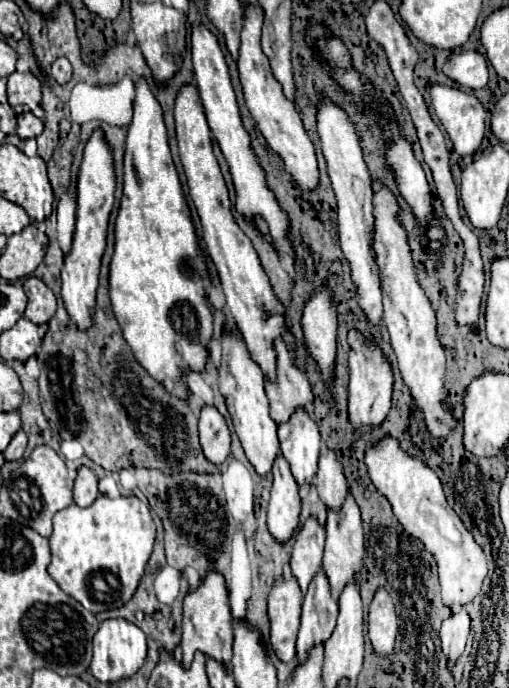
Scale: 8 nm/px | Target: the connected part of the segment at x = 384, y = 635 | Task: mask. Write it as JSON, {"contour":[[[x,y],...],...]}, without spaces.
{"contour":[[[380,589],[374,595],[374,601],[372,601],[370,613],[368,613],[368,637],[370,637],[372,647],[378,657],[392,655],[396,633],[398,633],[398,625],[396,625],[394,603],[392,603],[390,595],[384,589]]]}

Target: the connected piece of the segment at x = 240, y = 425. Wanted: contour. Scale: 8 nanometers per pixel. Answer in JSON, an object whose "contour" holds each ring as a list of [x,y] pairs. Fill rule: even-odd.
{"contour":[[[224,331],[220,335],[220,341],[222,341],[222,367],[218,371],[220,393],[226,399],[226,407],[230,411],[234,431],[240,437],[240,443],[244,447],[248,461],[252,463],[252,467],[260,477],[268,477],[272,471],[272,463],[276,461],[276,455],[280,455],[280,443],[276,433],[278,425],[272,421],[268,413],[270,403],[264,391],[264,375],[260,367],[250,359],[246,345],[232,331]]]}

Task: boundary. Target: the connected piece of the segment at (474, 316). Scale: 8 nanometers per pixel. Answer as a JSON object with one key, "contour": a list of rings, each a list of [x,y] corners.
{"contour":[[[460,219],[460,223],[452,223],[454,229],[458,231],[458,235],[464,241],[466,247],[466,255],[464,255],[464,265],[462,265],[462,275],[458,279],[458,297],[456,297],[456,321],[460,325],[476,325],[478,317],[480,317],[480,305],[482,305],[482,295],[484,295],[484,263],[482,263],[482,255],[480,255],[480,243],[478,237],[474,235],[474,231]]]}

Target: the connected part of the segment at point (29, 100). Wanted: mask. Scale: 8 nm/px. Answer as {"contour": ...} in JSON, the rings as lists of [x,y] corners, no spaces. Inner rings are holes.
{"contour":[[[14,71],[8,77],[8,103],[16,113],[32,111],[38,115],[40,111],[40,81],[32,73]]]}

